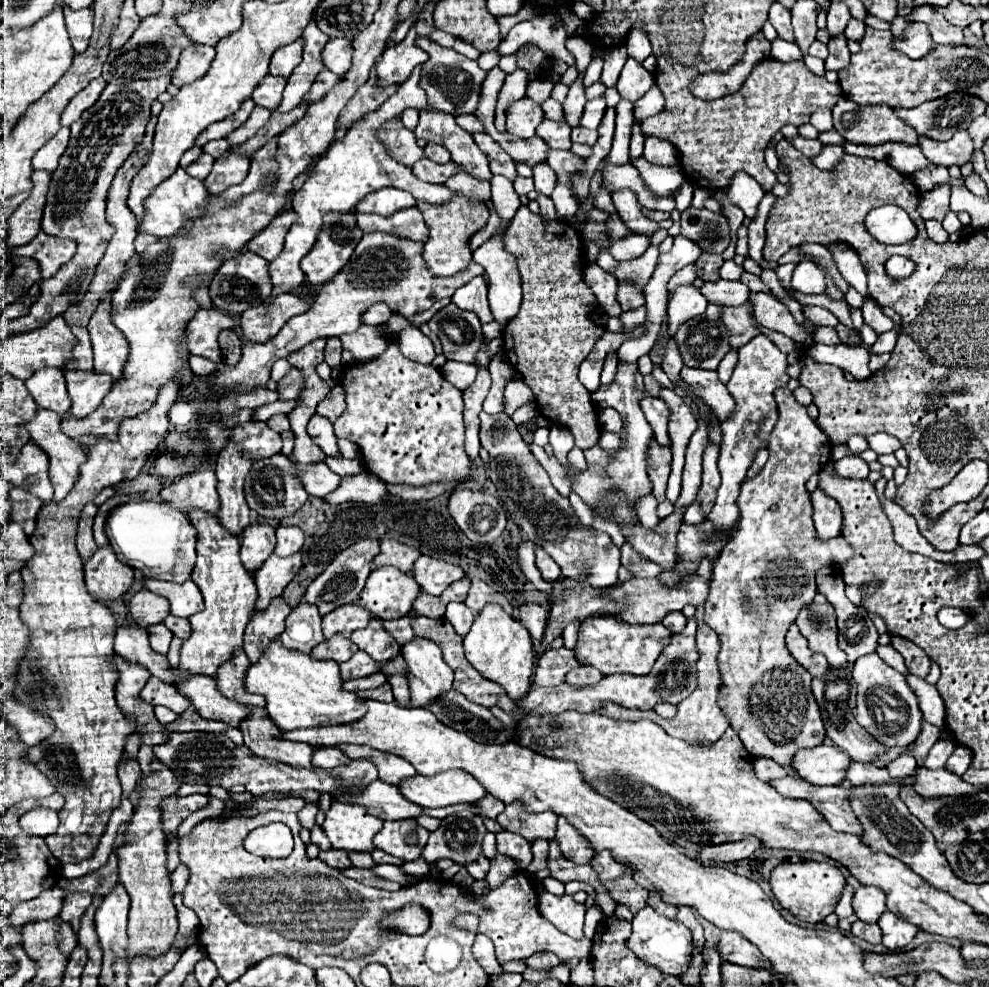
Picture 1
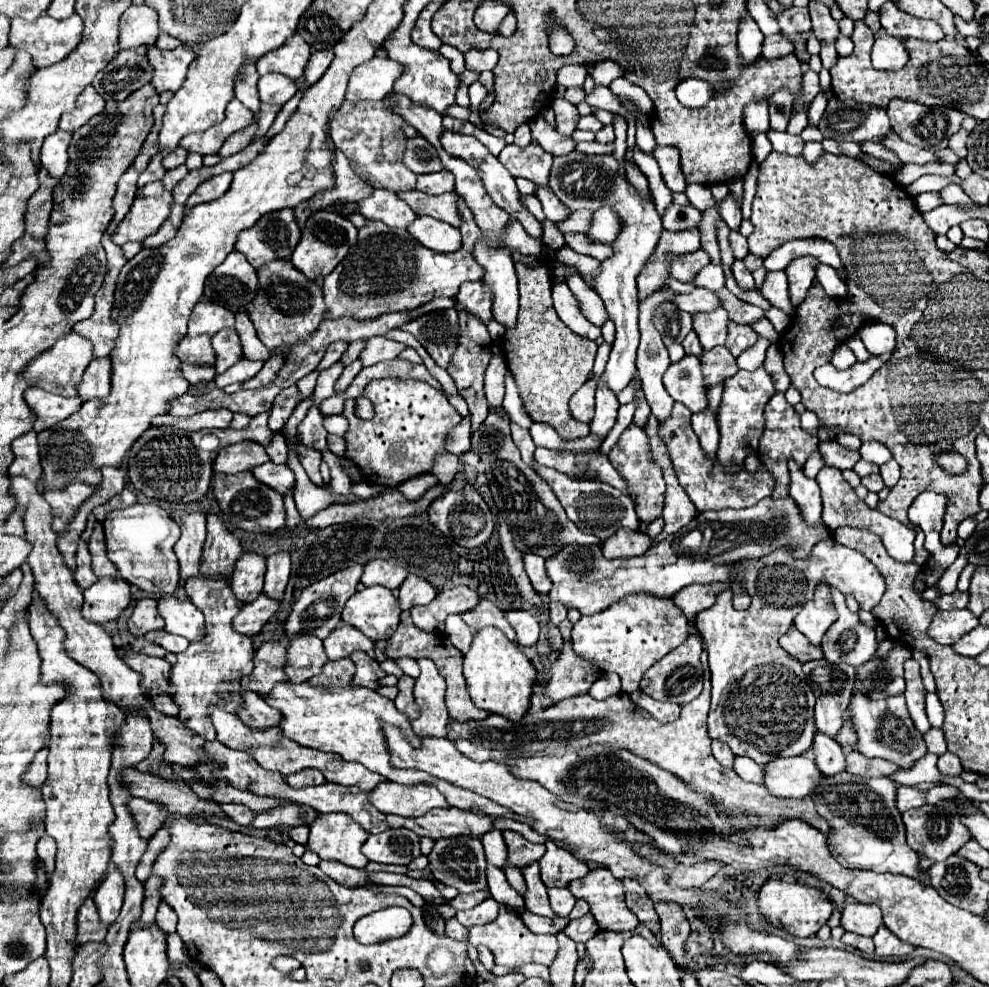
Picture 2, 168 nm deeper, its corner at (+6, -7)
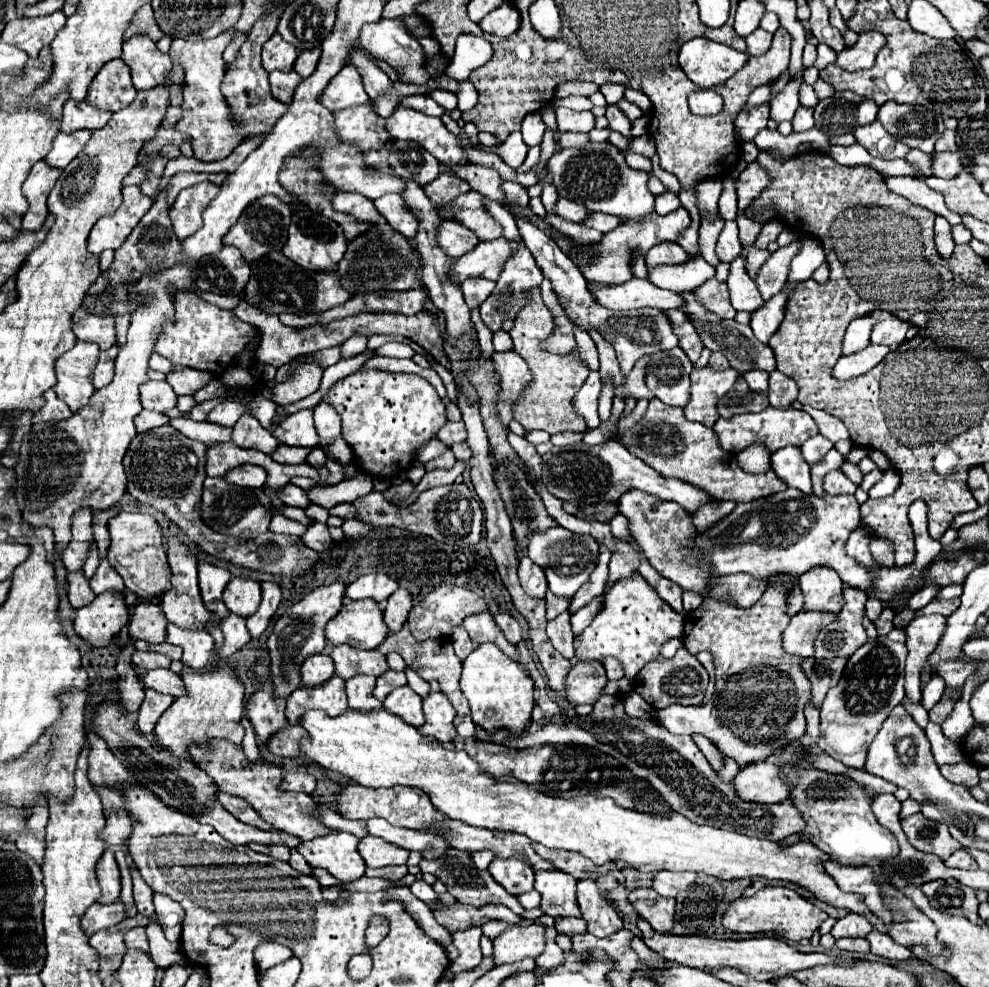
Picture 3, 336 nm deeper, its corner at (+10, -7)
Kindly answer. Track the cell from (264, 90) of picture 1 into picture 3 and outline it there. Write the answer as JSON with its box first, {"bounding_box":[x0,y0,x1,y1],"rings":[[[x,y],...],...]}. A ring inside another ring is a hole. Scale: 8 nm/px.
{"bounding_box":[269,71,303,105],"rings":[[[273,71],[269,73],[269,85],[271,85],[271,93],[277,101],[289,105],[295,93],[295,87],[303,81],[301,75],[297,75],[295,71],[283,73],[283,71]]]}

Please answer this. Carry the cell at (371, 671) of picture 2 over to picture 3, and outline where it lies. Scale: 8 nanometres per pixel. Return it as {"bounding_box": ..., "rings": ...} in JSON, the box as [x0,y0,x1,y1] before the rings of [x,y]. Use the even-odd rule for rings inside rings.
{"bounding_box":[345,675,381,711],"rings":[[[357,675],[345,683],[347,699],[349,699],[349,709],[355,711],[373,711],[381,709],[381,701],[373,697],[375,689],[375,677],[369,675]]]}

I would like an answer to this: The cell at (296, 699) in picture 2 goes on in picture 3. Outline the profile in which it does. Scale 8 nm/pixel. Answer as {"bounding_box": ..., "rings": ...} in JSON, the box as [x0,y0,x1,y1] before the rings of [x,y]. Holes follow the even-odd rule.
{"bounding_box":[301,709,949,957],"rings":[[[347,709],[339,717],[329,717],[323,711],[307,711],[301,725],[309,733],[309,739],[301,741],[301,751],[307,759],[325,769],[337,771],[363,787],[417,787],[425,791],[431,797],[431,803],[449,819],[491,831],[521,833],[545,847],[577,851],[589,857],[595,865],[623,861],[627,867],[643,873],[665,869],[695,871],[727,881],[745,877],[789,881],[807,889],[815,899],[827,905],[863,915],[873,927],[893,937],[895,943],[903,947],[923,945],[933,957],[949,955],[947,947],[937,939],[935,923],[913,907],[913,901],[901,895],[901,891],[881,887],[885,907],[893,911],[893,923],[889,927],[885,927],[885,923],[881,923],[881,919],[865,907],[857,893],[841,891],[823,867],[823,863],[831,857],[817,849],[811,841],[785,845],[779,841],[747,837],[743,833],[693,823],[673,811],[665,815],[629,811],[613,803],[613,799],[597,799],[595,795],[577,795],[573,799],[547,797],[515,777],[497,779],[487,775],[465,751],[445,749],[437,743],[437,739],[423,737],[415,727],[401,723],[399,717],[387,713],[385,709],[369,713]]]}

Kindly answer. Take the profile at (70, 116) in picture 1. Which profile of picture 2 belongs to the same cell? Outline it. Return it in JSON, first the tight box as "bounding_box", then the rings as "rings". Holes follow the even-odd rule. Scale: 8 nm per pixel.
{"bounding_box":[59,85,105,131],"rings":[[[89,85],[83,89],[83,93],[77,97],[75,109],[71,113],[65,113],[59,121],[61,131],[75,131],[81,125],[85,125],[93,115],[101,113],[105,107],[105,101],[99,97],[99,93]]]}

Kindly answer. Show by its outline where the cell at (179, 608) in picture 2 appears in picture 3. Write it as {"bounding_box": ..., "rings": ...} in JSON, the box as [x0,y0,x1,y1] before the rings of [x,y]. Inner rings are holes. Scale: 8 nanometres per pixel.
{"bounding_box":[167,623,215,669],"rings":[[[173,623],[167,625],[167,643],[179,645],[183,649],[181,663],[189,669],[203,669],[211,663],[215,641],[209,633],[203,631],[185,631],[181,627],[175,627]]]}

